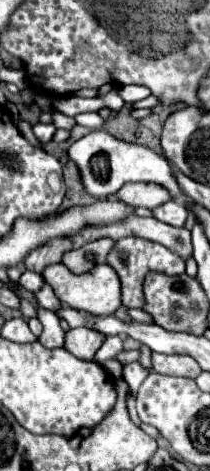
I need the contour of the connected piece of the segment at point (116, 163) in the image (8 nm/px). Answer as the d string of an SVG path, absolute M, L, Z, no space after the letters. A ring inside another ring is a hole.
M81 113L75 117L75 121L77 121L77 125L91 127L91 133L87 133L85 137L81 137L79 141L75 141L69 147L69 157L77 165L81 183L89 195L109 197L109 195L115 195L127 181L153 181L153 183L165 185L175 199L181 197L181 189L179 189L173 169L165 157L157 155L149 147L127 143L123 139L113 137L111 133L107 133L103 129L105 121L99 117L99 113Z

